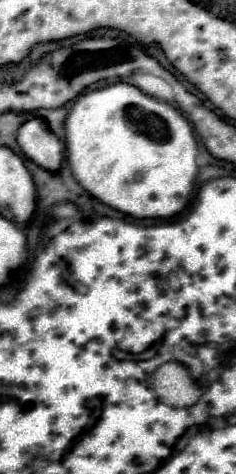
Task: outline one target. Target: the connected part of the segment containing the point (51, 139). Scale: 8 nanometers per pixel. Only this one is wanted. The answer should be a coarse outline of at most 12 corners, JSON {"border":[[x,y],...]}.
{"border":[[42,117],[22,123],[16,141],[22,153],[56,171],[62,141]]}

